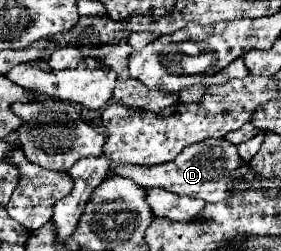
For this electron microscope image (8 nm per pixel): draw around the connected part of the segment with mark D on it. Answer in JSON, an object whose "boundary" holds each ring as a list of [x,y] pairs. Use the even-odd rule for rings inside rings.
{"boundary":[[[208,138],[206,142],[200,142],[198,146],[188,146],[170,164],[162,164],[162,166],[116,166],[114,174],[130,178],[144,188],[164,188],[164,190],[174,192],[178,196],[202,198],[204,202],[220,202],[222,198],[228,198],[226,178],[230,178],[230,172],[234,172],[240,164],[242,164],[242,158],[238,156],[238,150],[234,144],[230,144],[228,140],[222,140],[222,138],[220,140]]]}

